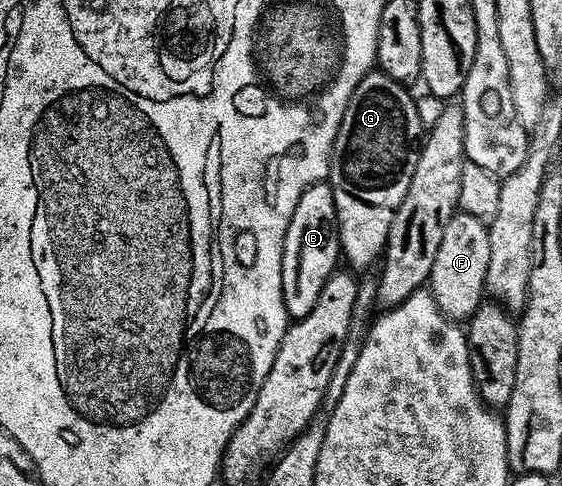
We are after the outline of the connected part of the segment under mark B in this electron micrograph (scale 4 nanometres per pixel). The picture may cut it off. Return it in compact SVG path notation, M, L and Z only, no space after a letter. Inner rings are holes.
M327 181L316 182L298 200L294 216L286 228L286 240L282 252L282 300L289 319L306 316L314 304L318 304L318 295L322 284L335 274L341 261L340 229L334 204L334 192Z

